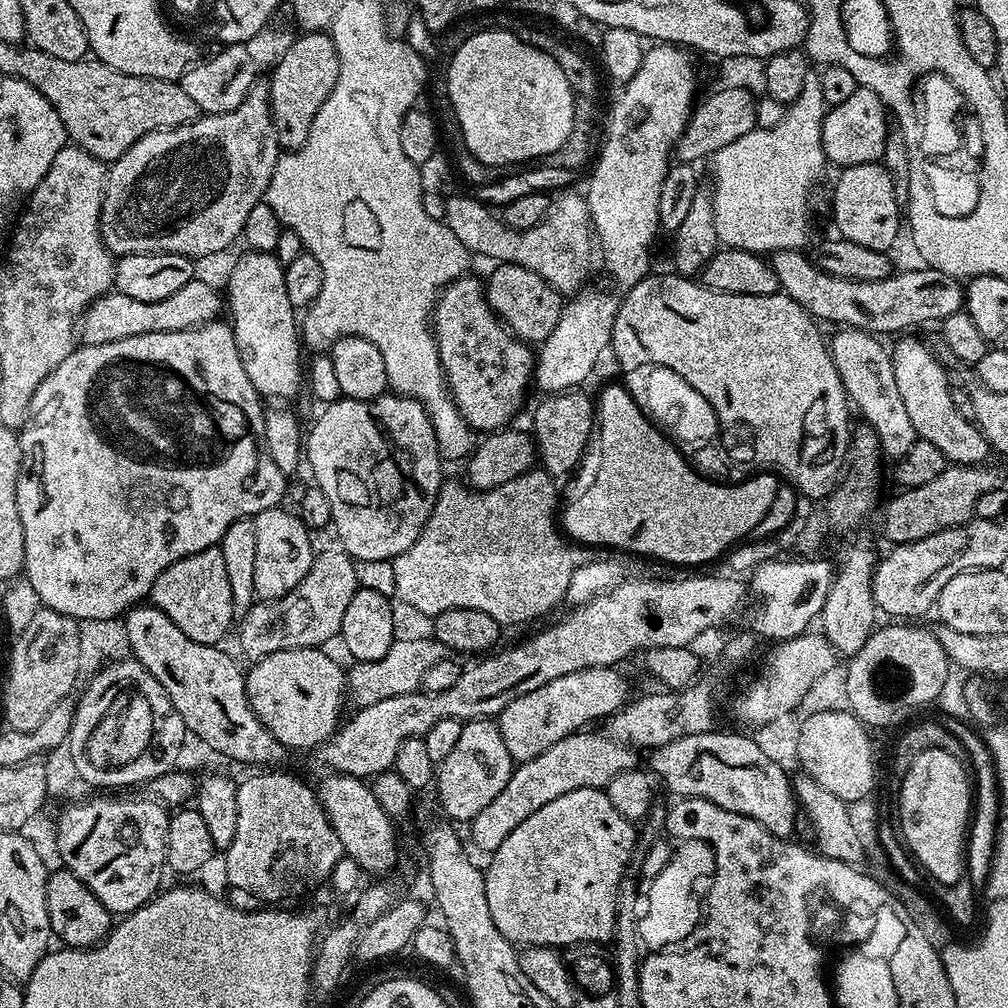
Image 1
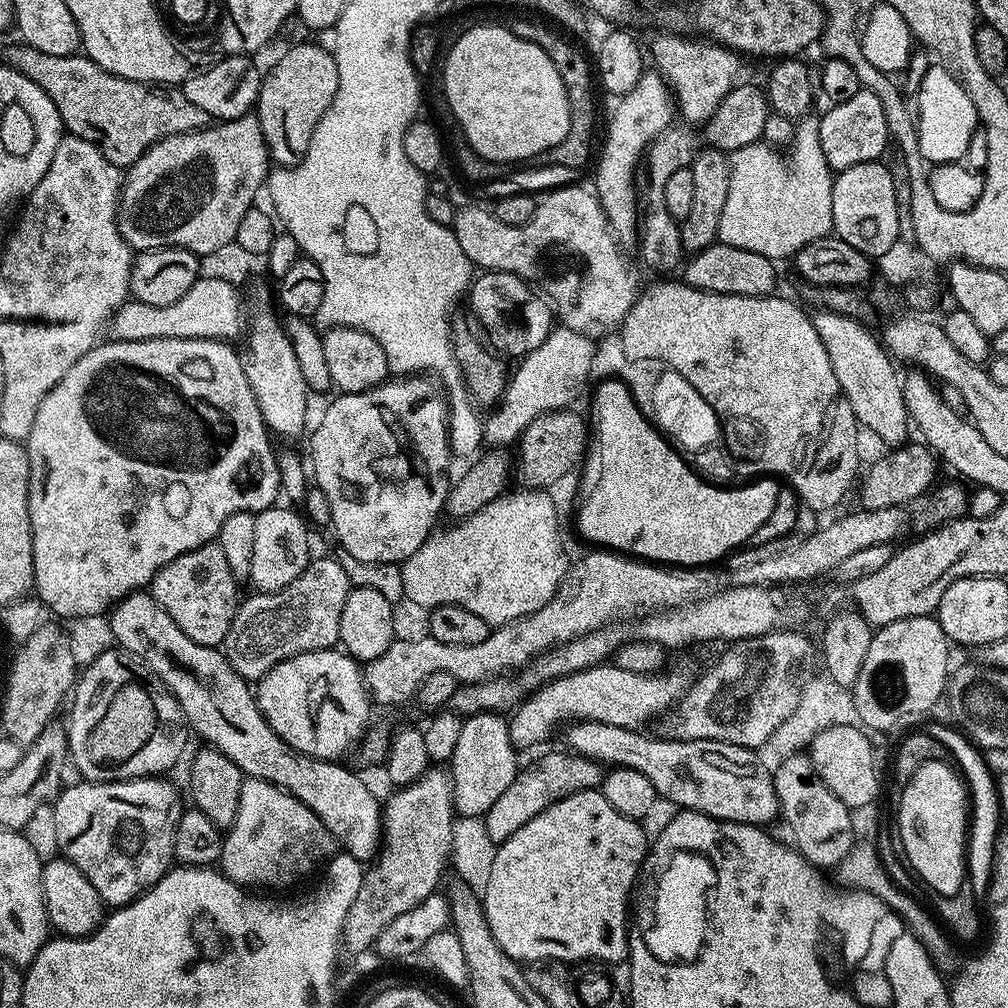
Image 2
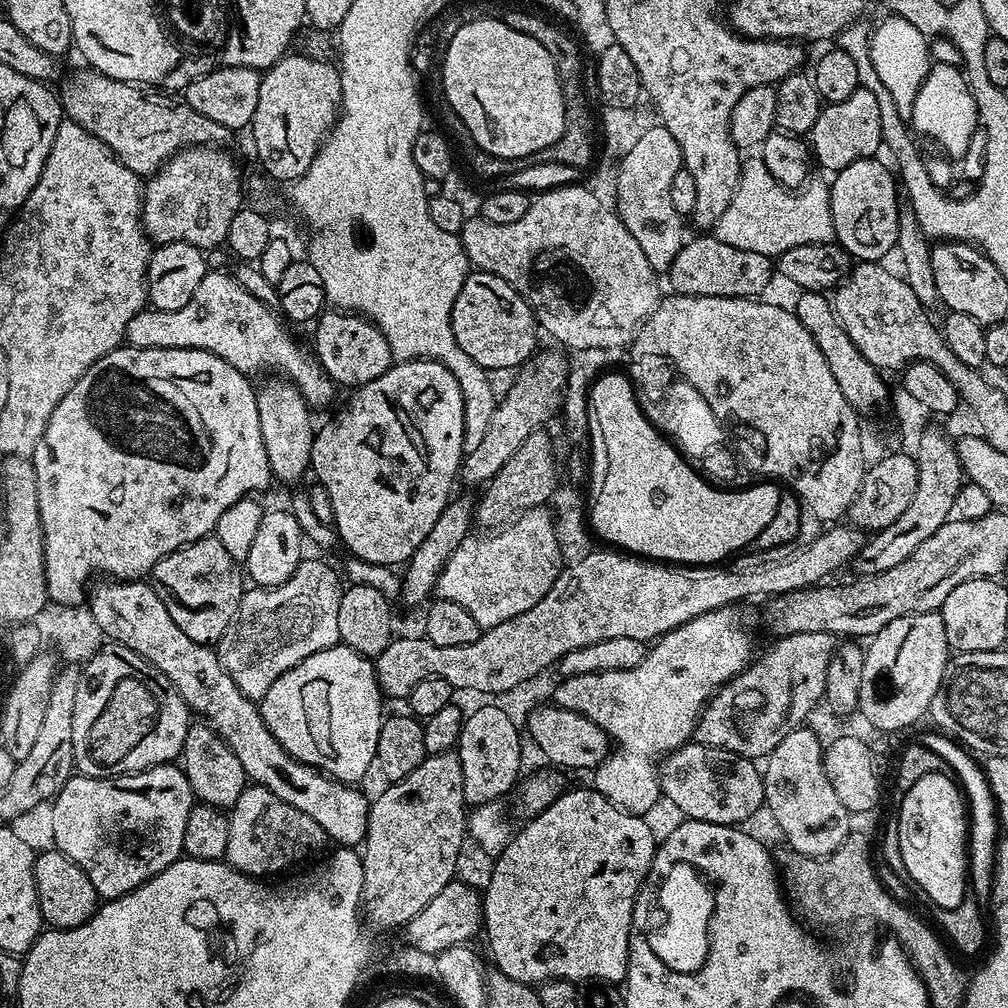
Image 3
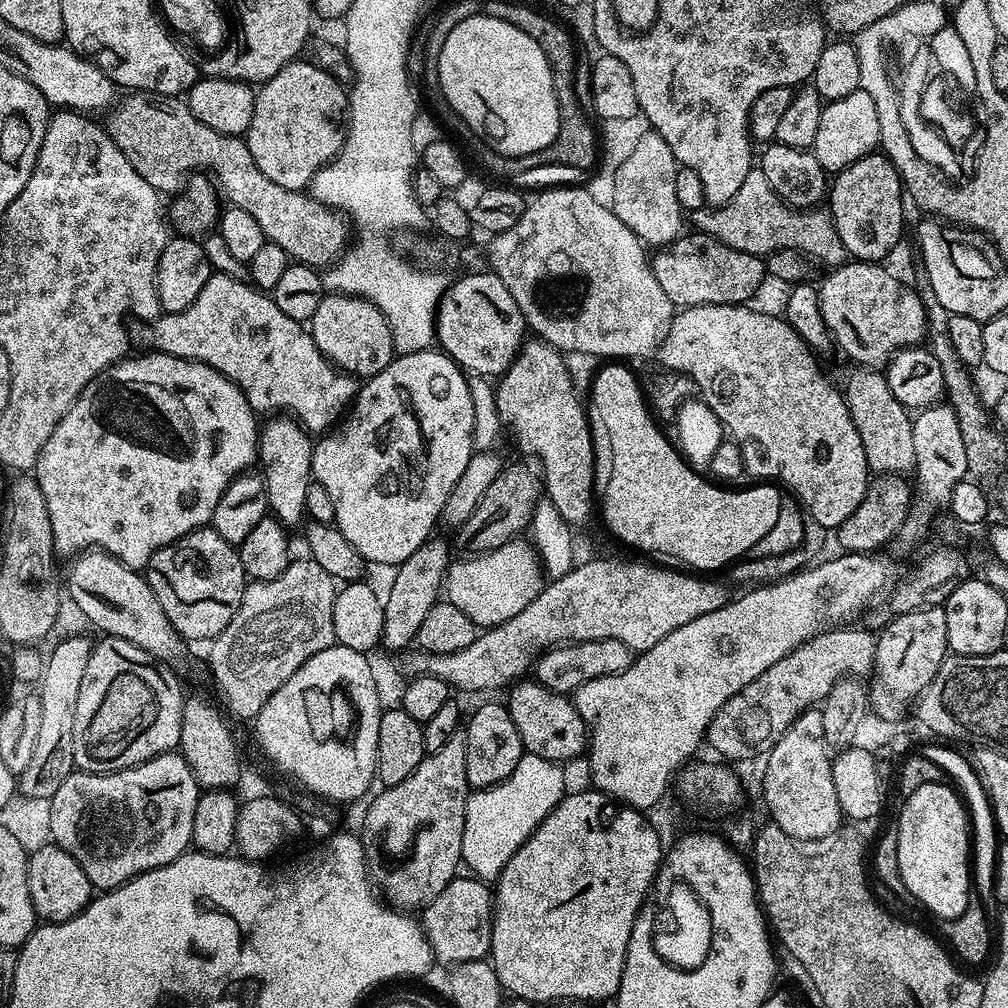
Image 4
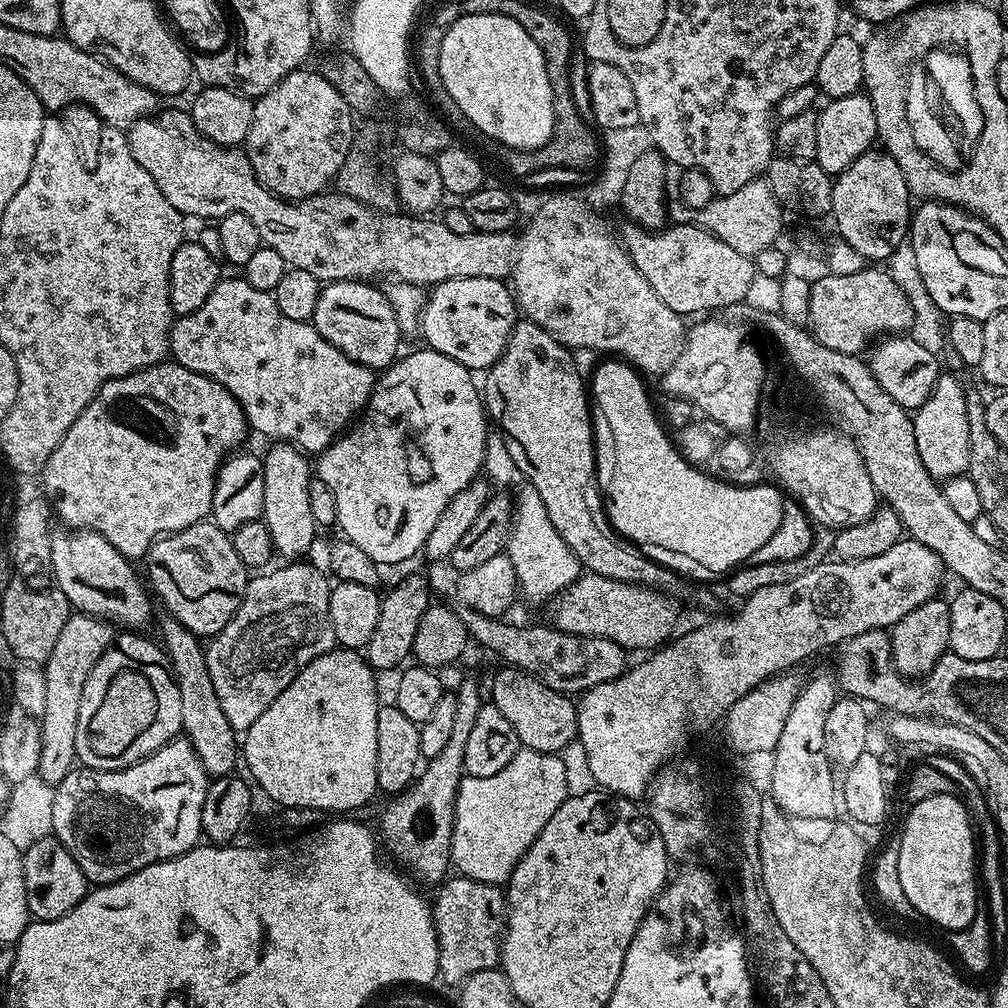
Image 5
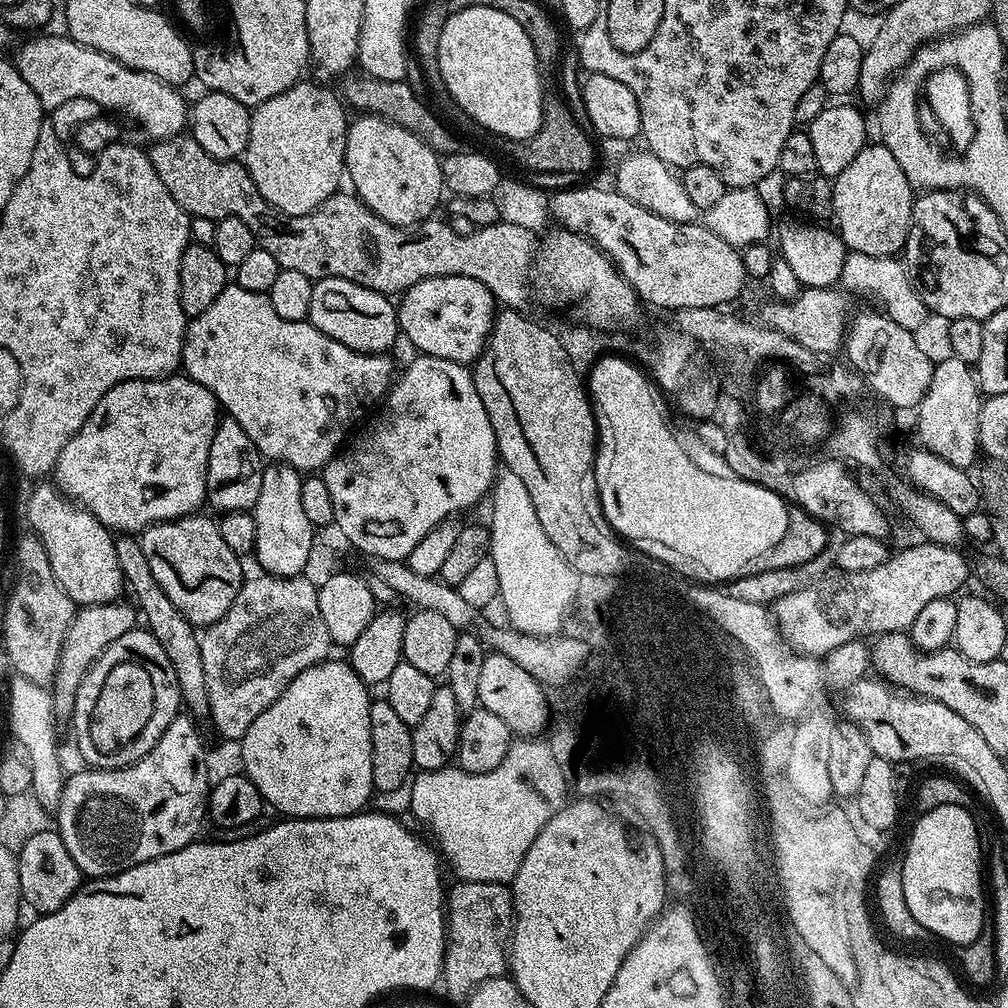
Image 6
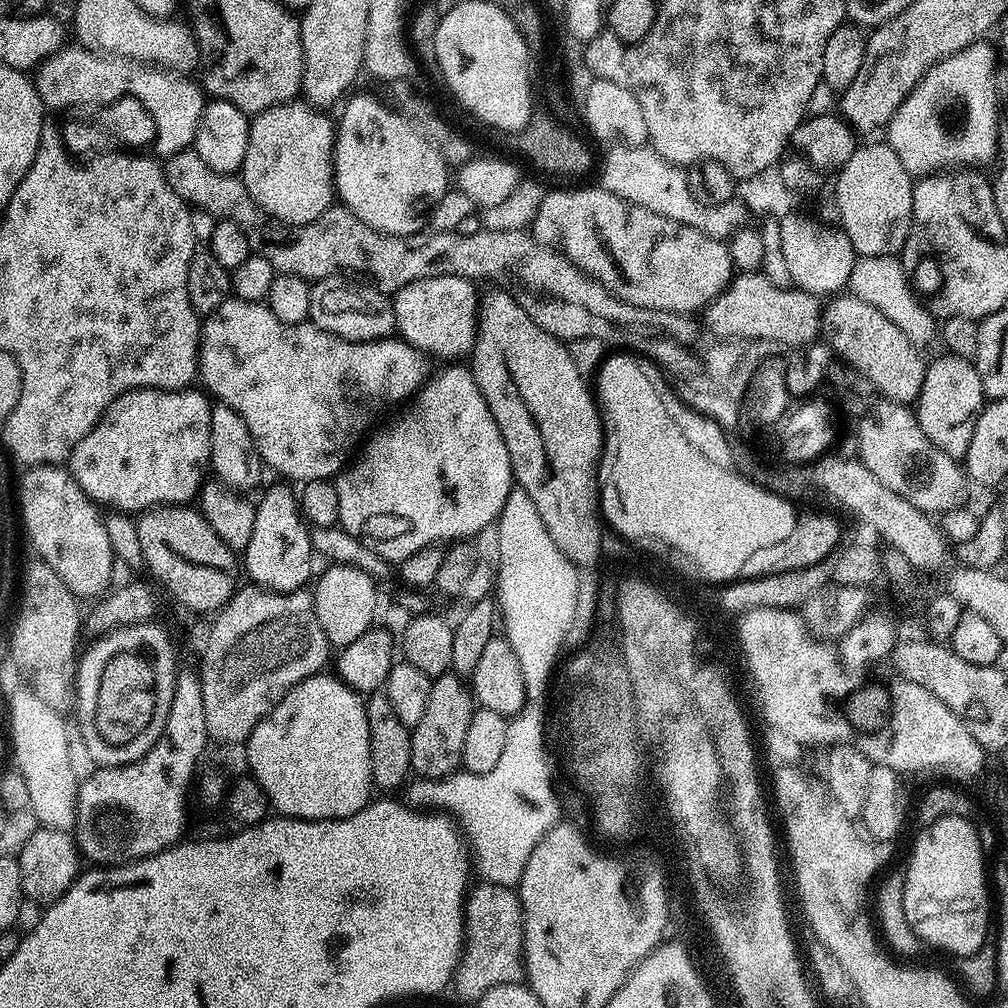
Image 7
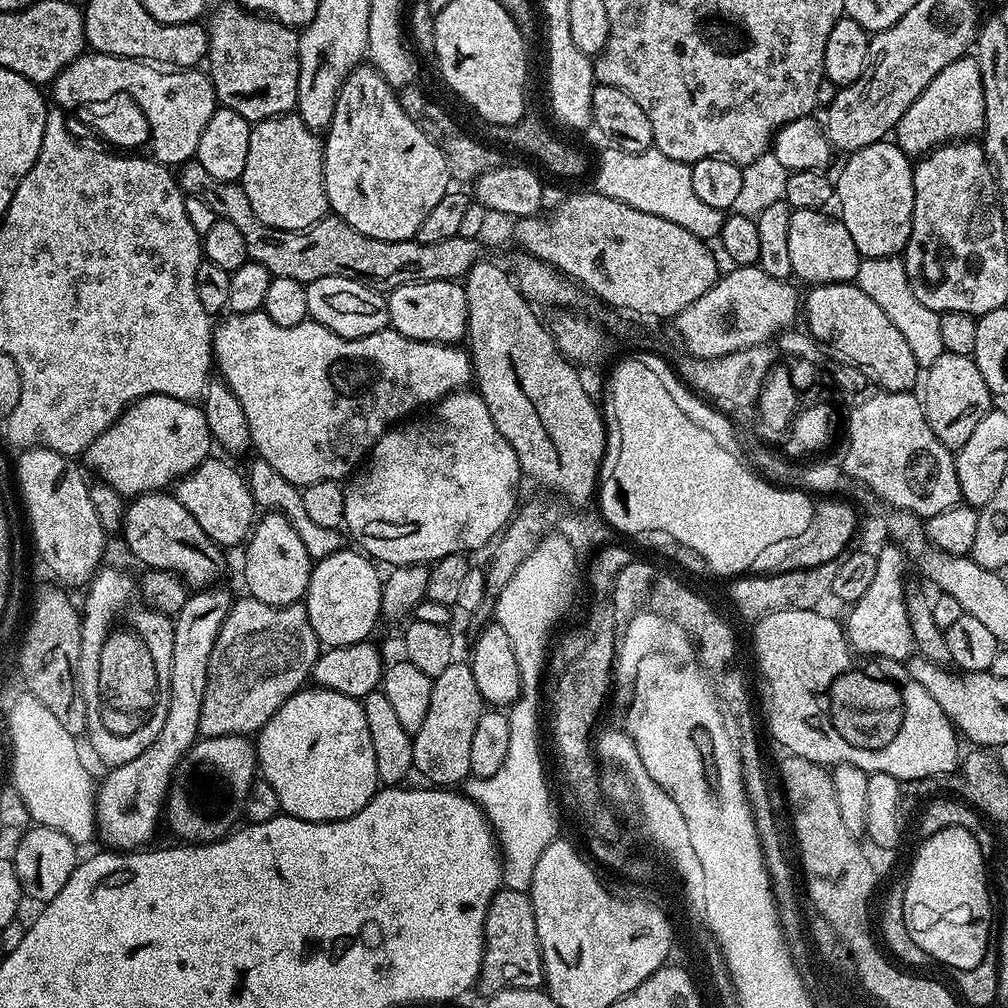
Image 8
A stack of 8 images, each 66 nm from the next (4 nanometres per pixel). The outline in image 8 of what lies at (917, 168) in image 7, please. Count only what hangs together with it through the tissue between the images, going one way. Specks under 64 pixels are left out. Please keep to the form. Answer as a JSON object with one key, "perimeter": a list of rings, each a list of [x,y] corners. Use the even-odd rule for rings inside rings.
{"perimeter":[[[961,58],[950,62],[932,79],[930,86],[897,122],[894,142],[909,157],[919,158],[942,144],[976,138],[984,131],[982,82],[975,59]]]}

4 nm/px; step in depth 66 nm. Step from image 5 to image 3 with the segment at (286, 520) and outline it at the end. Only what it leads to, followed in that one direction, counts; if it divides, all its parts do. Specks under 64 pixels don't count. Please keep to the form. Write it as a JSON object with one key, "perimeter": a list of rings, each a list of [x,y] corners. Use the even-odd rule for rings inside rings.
{"perimeter":[[[270,378],[264,385],[259,385],[256,393],[258,402],[258,422],[262,426],[262,446],[266,446],[266,458],[270,462],[270,470],[277,481],[284,484],[299,485],[304,471],[309,471],[312,462],[312,437],[314,435],[314,424],[312,428],[312,416],[310,405],[304,401],[302,394],[296,389],[296,385],[287,378]]]}

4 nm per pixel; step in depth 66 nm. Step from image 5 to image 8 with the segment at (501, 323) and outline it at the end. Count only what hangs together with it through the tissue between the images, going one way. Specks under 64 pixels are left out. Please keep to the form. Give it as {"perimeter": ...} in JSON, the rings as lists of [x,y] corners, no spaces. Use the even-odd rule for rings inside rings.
{"perimeter":[[[431,280],[403,284],[386,296],[388,322],[391,328],[406,338],[435,344],[456,344],[468,331],[468,307],[463,283],[455,280]]]}

